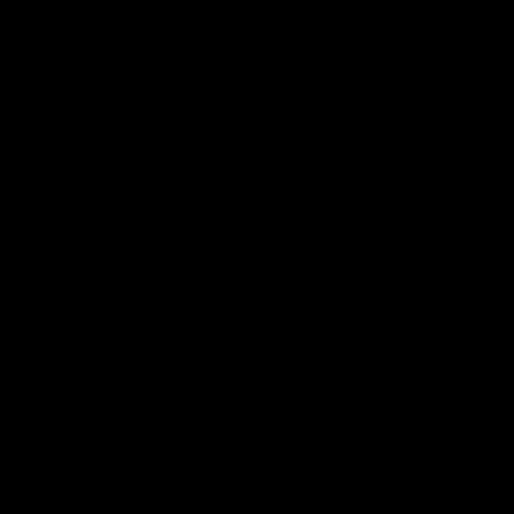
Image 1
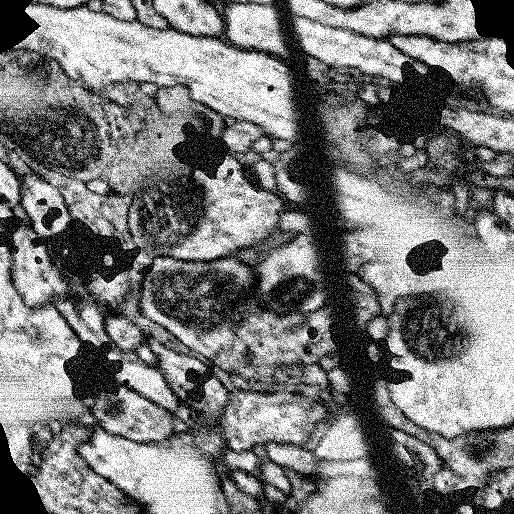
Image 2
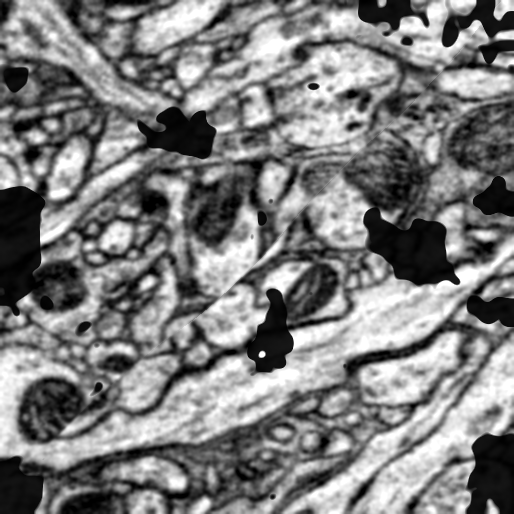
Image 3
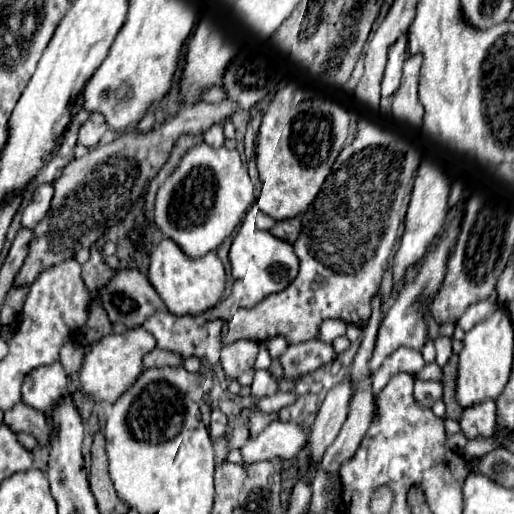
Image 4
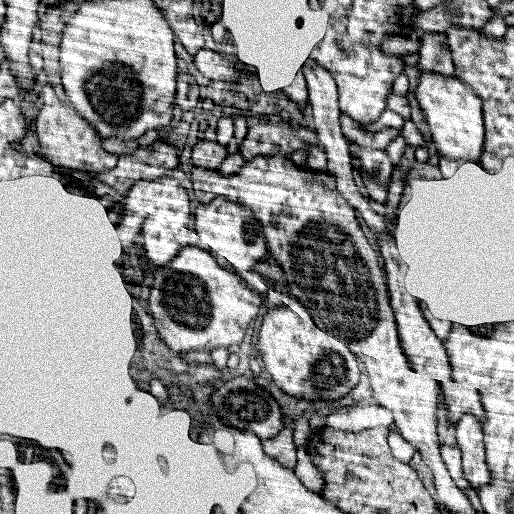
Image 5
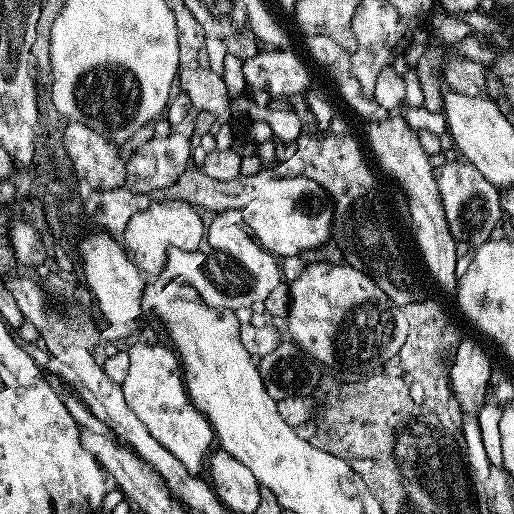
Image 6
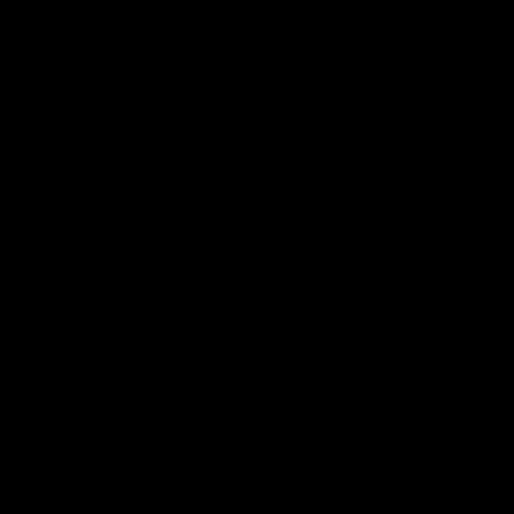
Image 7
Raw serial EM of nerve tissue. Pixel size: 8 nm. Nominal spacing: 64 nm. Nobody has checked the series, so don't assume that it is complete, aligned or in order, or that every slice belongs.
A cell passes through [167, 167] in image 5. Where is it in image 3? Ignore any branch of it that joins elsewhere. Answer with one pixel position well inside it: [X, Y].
[120, 361]

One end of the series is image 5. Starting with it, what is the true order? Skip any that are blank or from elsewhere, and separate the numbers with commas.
5, 4, 6, 2, 3

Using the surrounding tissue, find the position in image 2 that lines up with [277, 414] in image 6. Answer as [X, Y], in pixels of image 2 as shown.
[179, 88]

